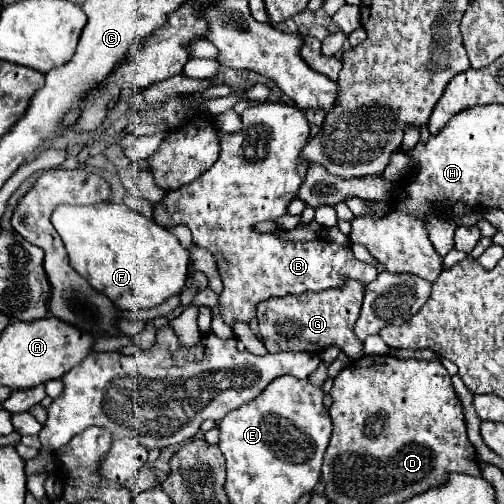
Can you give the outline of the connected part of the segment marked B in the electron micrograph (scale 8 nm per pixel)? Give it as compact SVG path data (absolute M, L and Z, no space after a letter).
M259 104L255 108L247 108L241 114L243 130L239 134L225 134L217 130L217 138L221 142L221 154L217 162L201 174L201 178L191 184L181 186L175 192L167 192L159 204L153 206L155 222L165 228L173 228L185 224L193 232L193 244L209 250L215 256L219 276L223 280L223 292L219 294L219 312L227 326L237 322L249 324L255 318L255 308L261 300L269 300L273 296L281 298L287 294L301 294L307 290L319 292L327 288L341 288L347 280L357 280L361 284L369 284L377 278L377 268L371 264L359 262L351 248L345 244L333 244L327 240L313 242L297 242L297 240L281 240L277 234L263 234L255 230L255 224L265 220L277 220L287 214L289 202L297 196L297 188L305 180L307 164L299 158L301 148L309 140L309 124L303 110L287 104Z

